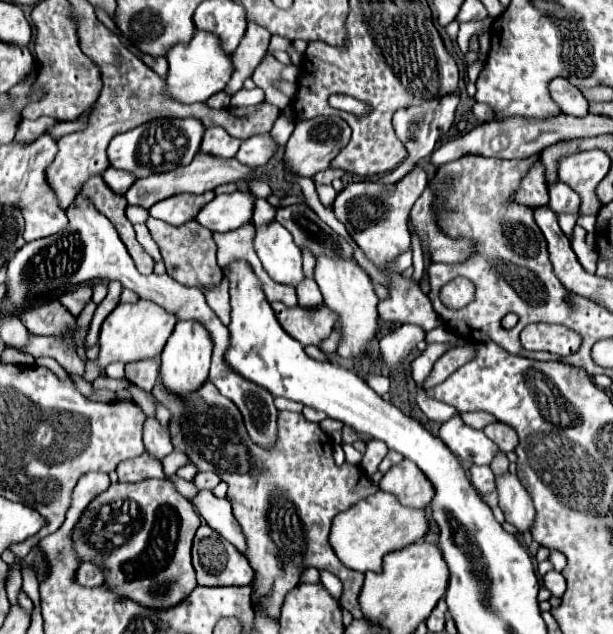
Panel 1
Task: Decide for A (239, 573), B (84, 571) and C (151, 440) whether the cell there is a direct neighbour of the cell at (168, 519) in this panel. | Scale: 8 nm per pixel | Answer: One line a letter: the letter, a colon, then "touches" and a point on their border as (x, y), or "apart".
A: touches (190, 555)
B: touches (97, 566)
C: apart

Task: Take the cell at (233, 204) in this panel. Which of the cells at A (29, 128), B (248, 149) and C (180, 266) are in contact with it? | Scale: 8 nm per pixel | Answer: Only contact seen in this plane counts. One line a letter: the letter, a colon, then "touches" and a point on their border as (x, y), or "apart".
A: apart
B: apart
C: touches (203, 226)

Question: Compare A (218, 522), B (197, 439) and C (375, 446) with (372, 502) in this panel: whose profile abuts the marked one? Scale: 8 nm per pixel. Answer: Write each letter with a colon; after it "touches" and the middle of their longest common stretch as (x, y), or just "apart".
A: apart
B: touches (329, 533)
C: apart

